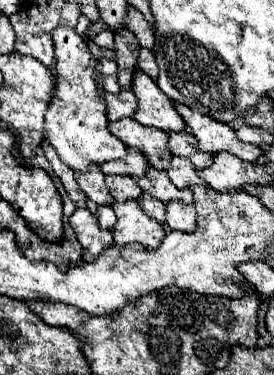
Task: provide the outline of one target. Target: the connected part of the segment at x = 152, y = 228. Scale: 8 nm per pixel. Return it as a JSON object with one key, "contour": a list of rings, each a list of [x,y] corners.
{"contour":[[[126,200],[126,202],[122,202],[122,204],[114,202],[114,204],[112,204],[112,210],[114,210],[114,214],[116,214],[116,224],[114,224],[114,228],[112,228],[112,236],[114,236],[114,242],[116,242],[118,246],[128,246],[128,244],[134,244],[134,242],[142,244],[144,248],[158,248],[158,246],[160,246],[160,242],[162,242],[162,238],[164,238],[164,228],[162,228],[162,224],[158,224],[156,220],[152,220],[150,216],[146,216],[146,214],[142,212],[142,208],[138,206],[136,200]]]}

